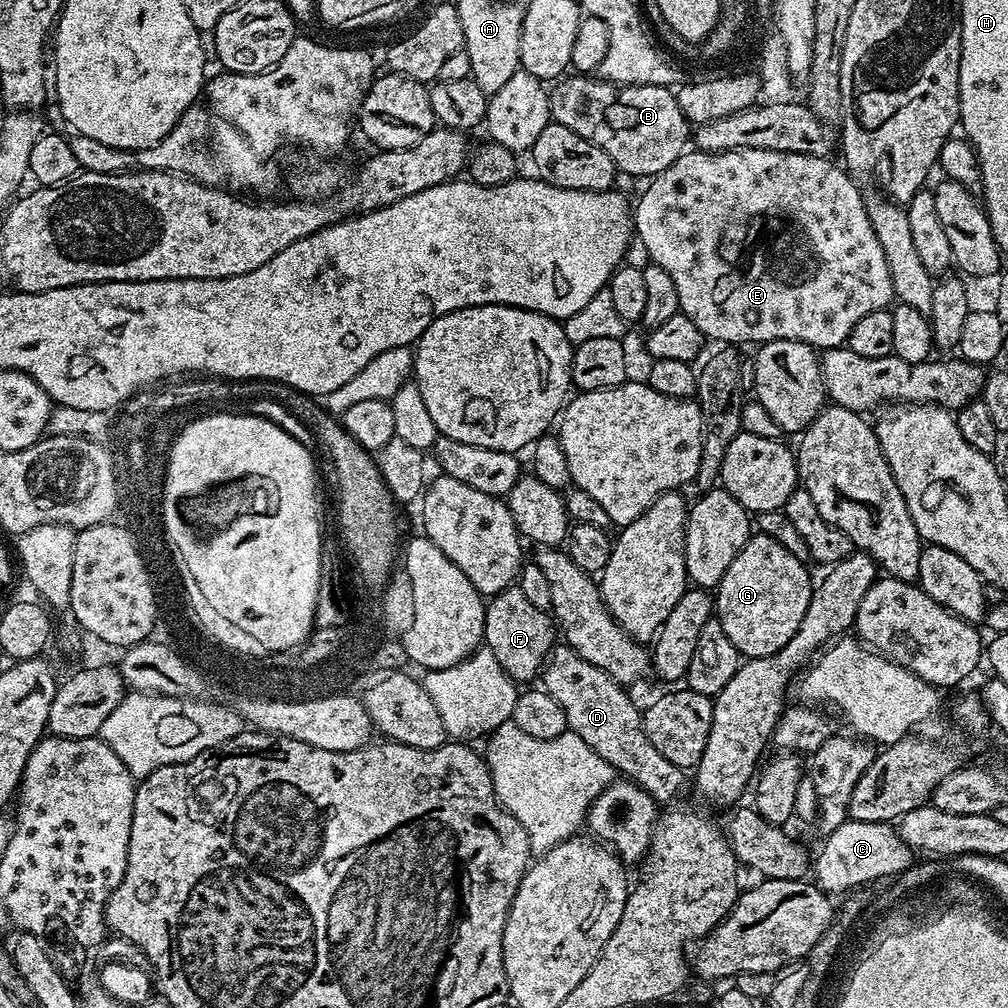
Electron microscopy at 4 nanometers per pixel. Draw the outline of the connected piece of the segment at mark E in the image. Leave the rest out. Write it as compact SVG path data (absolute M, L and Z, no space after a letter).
M730 148L727 152L688 150L645 183L648 185L640 201L634 204L635 235L636 232L640 235L648 251L647 259L670 274L678 294L679 311L690 318L690 322L694 322L694 326L698 326L700 333L709 341L742 346L747 340L800 340L817 350L839 348L847 341L849 330L858 318L862 318L862 314L888 308L893 303L886 258L882 254L882 246L878 246L878 238L874 238L874 228L870 226L862 192L856 189L855 182L851 180L853 177L839 163L831 162L831 159L822 156L765 148Z

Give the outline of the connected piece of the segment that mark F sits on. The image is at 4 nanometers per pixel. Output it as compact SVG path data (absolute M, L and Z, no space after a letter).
M513 586L491 597L484 609L483 643L493 652L505 674L515 682L537 679L549 652L554 647L552 640L554 620L543 608L530 606L526 594L519 586Z

